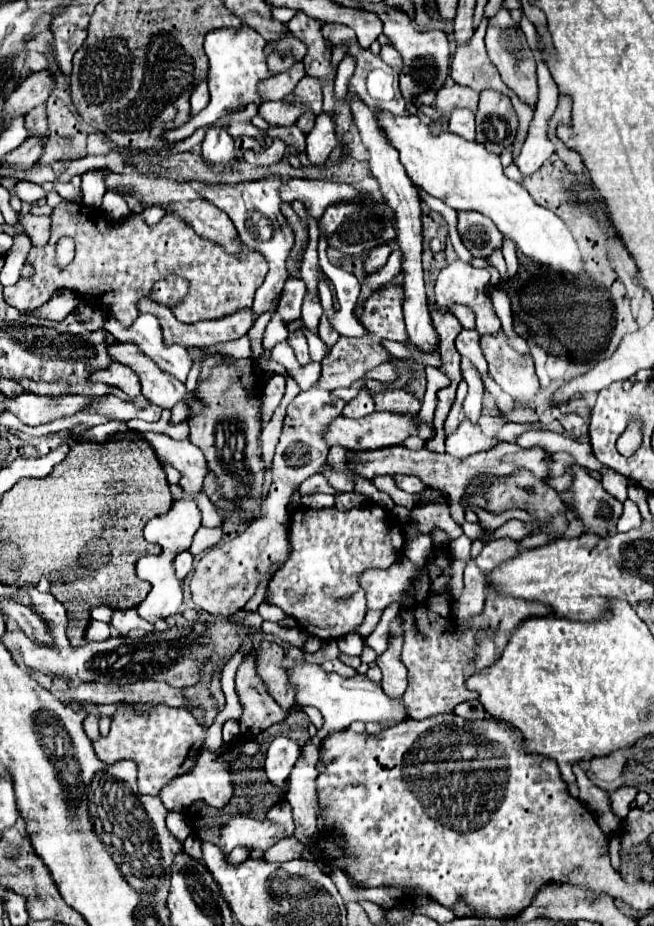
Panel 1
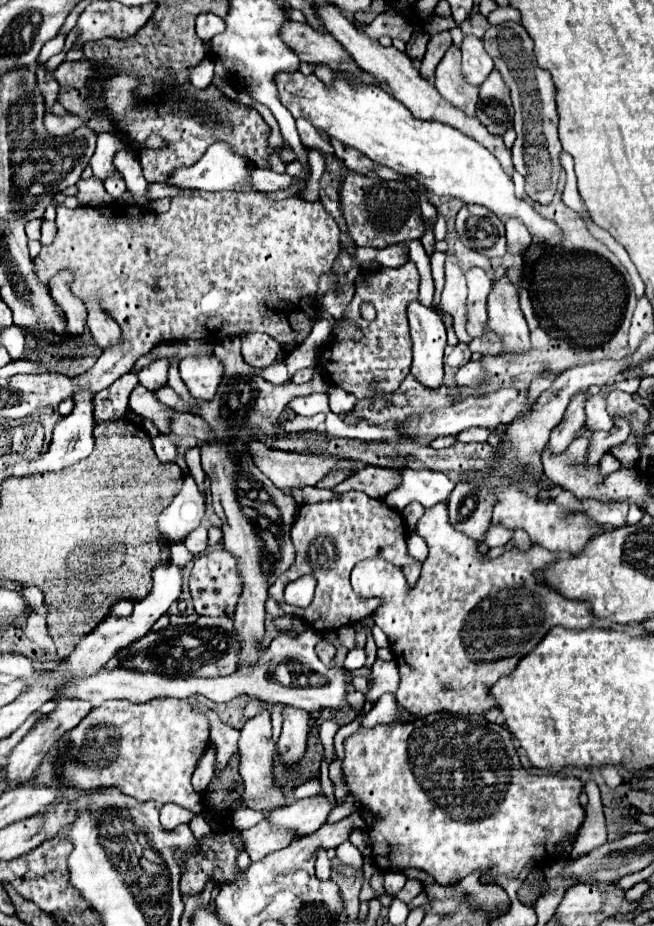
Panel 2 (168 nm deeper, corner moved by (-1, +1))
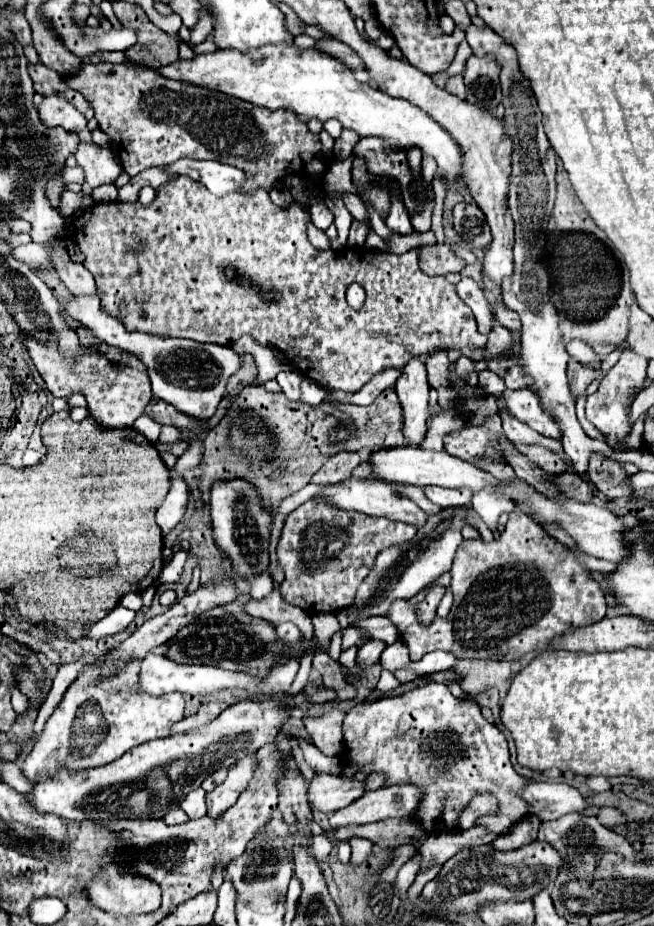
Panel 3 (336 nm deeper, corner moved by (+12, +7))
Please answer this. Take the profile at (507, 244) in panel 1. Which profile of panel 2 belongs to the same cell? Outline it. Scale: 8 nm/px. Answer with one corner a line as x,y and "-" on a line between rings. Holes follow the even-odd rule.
516,219
506,221
506,237
508,237
508,249
512,255
518,255
520,251
524,251
532,241
530,233

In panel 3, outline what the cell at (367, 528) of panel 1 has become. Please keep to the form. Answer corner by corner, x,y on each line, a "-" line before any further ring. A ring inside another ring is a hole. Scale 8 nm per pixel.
309,499
287,515
279,535
277,561
285,571
279,593
287,603
305,609
309,615
347,609
355,603
357,589
373,571
375,557
383,549
409,543
415,533
415,527
387,517
345,511
321,499

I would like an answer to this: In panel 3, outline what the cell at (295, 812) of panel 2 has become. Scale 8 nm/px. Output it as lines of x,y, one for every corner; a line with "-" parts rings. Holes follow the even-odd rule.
315,775
307,783
307,801
313,811
333,813
363,795
363,783
337,775

